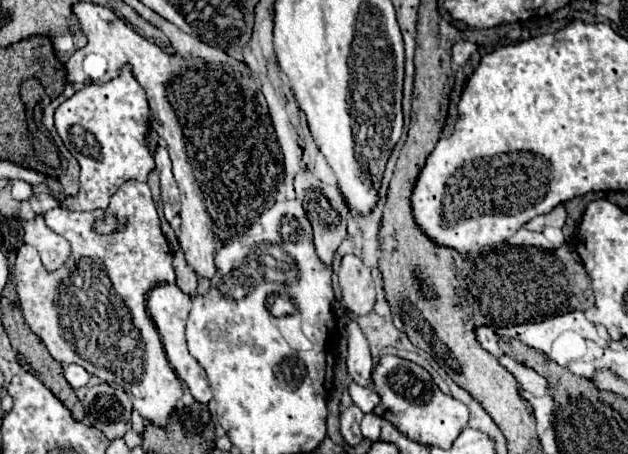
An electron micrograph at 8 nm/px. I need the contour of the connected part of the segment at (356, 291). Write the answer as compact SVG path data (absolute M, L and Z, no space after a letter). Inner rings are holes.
M353 254L343 256L337 276L343 290L343 304L355 316L369 314L375 304L375 284L369 268L361 262L361 258Z

